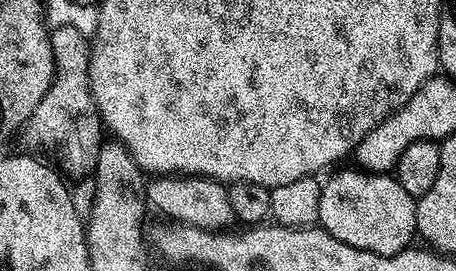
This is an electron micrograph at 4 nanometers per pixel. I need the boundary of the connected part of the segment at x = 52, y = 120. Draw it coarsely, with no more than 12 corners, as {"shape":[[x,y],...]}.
{"shape":[[50,30],[55,82],[21,130],[94,174],[105,126],[87,78],[88,34]]}

